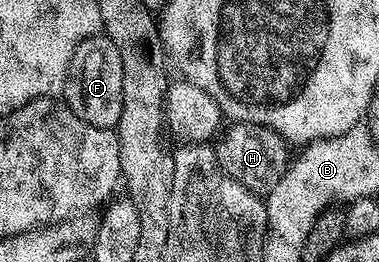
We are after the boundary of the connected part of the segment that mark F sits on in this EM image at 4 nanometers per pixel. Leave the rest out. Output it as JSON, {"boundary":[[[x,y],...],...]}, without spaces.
{"boundary":[[[105,34],[90,36],[77,46],[67,71],[67,85],[62,95],[68,108],[89,126],[118,129],[123,105],[123,63],[117,46]]]}

